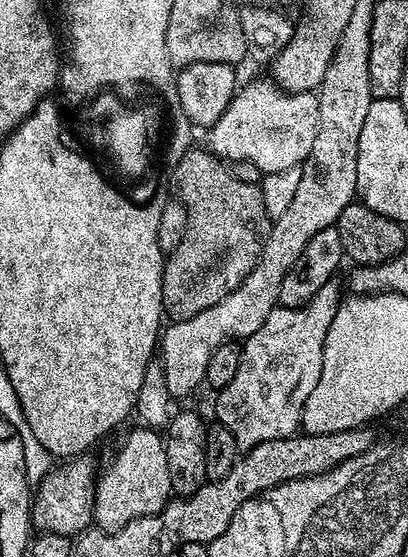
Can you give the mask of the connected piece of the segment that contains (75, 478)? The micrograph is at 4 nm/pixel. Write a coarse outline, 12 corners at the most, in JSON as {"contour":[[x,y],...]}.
{"contour":[[81,454],[35,485],[31,527],[75,538],[93,523],[98,464]]}

